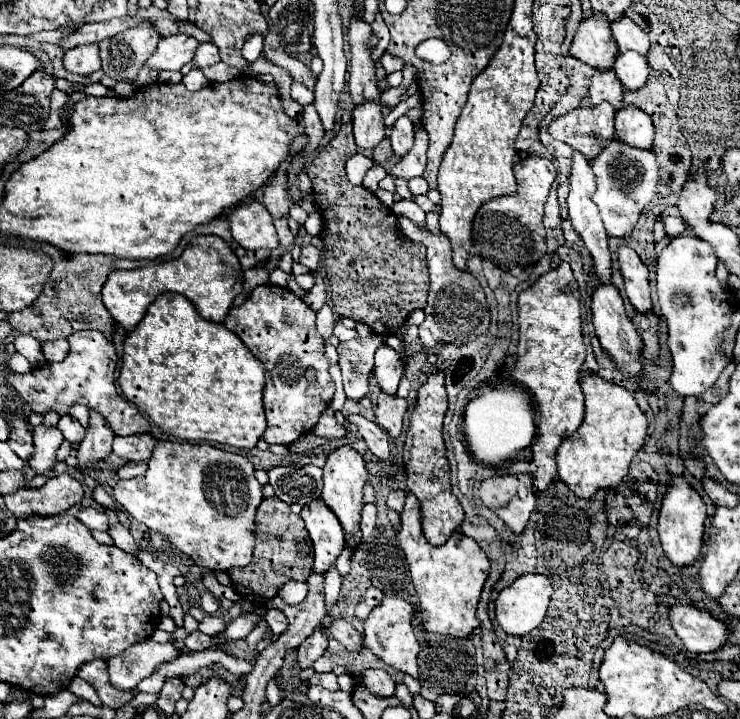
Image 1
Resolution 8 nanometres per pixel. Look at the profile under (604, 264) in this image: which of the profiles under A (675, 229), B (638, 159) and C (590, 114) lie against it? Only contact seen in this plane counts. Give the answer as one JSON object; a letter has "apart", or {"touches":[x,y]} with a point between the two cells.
{"A":"apart","B":{"touches":[594,201]},"C":{"touches":[583,155]}}

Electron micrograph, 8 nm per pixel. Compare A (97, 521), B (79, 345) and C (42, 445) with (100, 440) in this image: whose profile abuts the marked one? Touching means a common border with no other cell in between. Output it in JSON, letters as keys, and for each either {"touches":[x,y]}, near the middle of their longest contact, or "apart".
{"A":"apart","B":{"touches":[104,419]},"C":"apart"}

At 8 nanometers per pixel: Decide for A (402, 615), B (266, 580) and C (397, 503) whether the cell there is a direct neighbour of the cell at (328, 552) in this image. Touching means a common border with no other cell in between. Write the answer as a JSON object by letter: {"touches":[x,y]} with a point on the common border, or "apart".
{"A":"apart","B":{"touches":[310,539]},"C":"apart"}

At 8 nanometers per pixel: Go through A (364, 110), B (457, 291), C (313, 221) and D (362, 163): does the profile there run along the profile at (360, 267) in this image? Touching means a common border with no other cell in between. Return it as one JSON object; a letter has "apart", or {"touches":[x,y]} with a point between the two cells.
{"A":{"touches":[352,129]},"B":{"touches":[425,257]},"C":{"touches":[321,216]},"D":{"touches":[346,174]}}

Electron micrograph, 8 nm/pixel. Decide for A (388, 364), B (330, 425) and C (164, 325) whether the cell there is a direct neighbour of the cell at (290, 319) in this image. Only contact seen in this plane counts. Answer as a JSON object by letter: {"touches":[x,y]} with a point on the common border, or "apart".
{"A":"apart","B":{"touches":[318,418]},"C":{"touches":[264,371]}}

